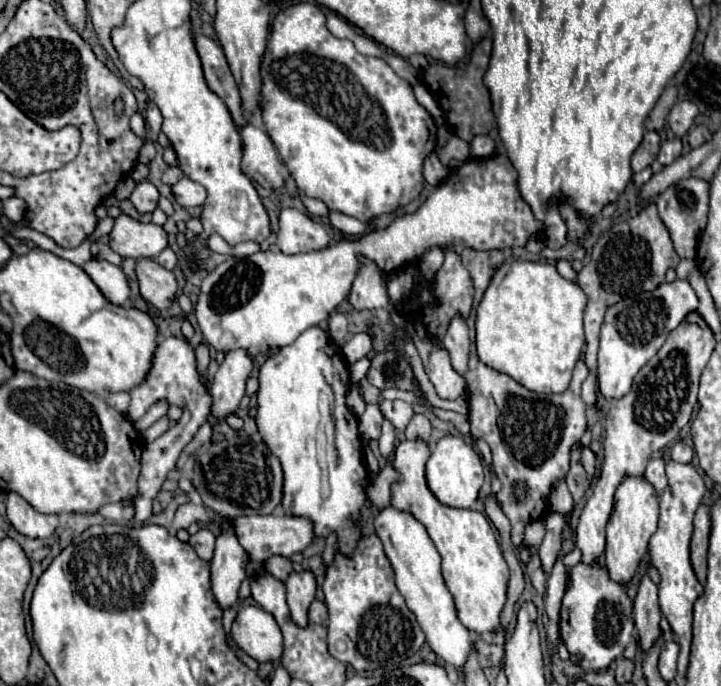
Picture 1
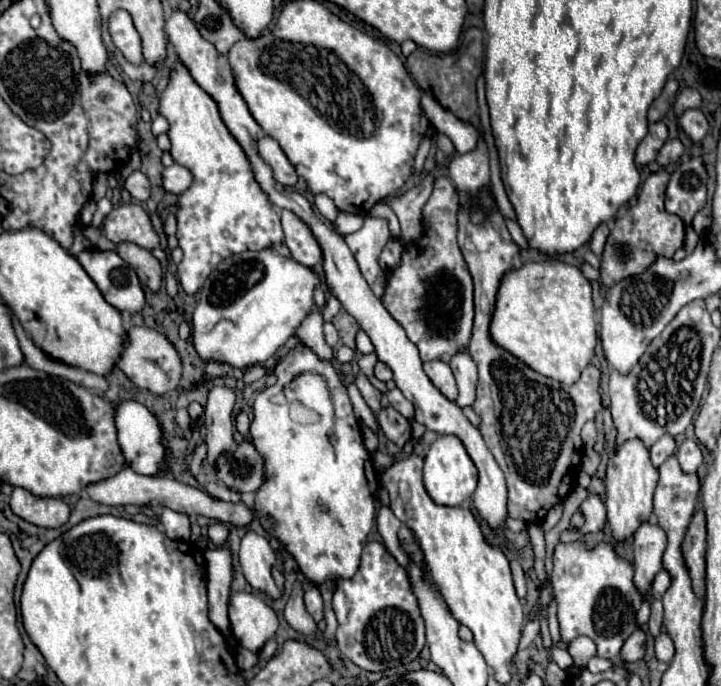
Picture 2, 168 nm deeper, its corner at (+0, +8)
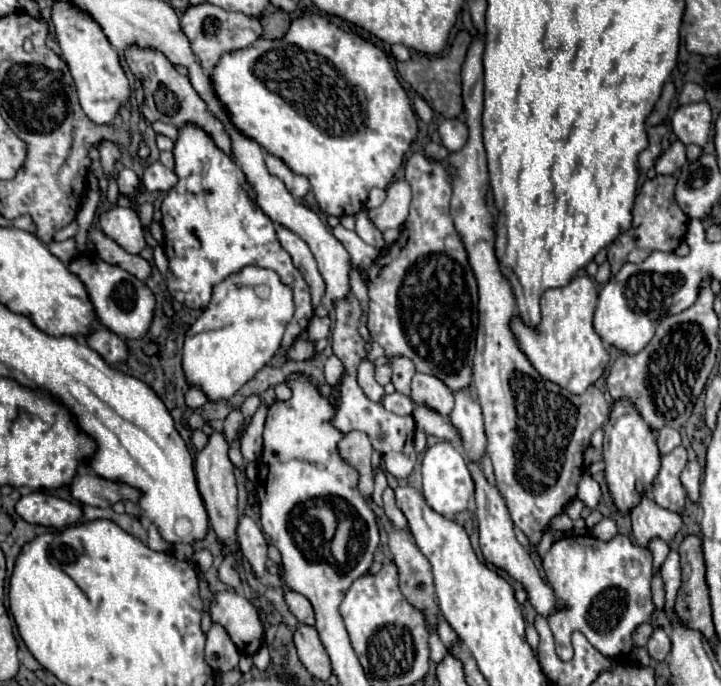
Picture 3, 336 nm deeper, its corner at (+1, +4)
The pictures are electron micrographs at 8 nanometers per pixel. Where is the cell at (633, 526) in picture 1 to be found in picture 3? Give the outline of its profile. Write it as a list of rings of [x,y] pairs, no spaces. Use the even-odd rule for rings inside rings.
[[[620,398],[614,402],[610,412],[610,422],[604,426],[604,462],[606,462],[606,482],[612,492],[614,504],[620,512],[632,510],[640,502],[640,496],[652,486],[660,470],[660,454],[656,446],[658,430],[652,430],[632,402]]]

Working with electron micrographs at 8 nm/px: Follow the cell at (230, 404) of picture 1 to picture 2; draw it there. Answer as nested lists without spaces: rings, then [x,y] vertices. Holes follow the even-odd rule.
[[[213,386],[209,390],[207,406],[205,406],[205,428],[207,428],[207,458],[215,464],[217,456],[229,450],[233,440],[233,406],[235,392],[227,386]]]

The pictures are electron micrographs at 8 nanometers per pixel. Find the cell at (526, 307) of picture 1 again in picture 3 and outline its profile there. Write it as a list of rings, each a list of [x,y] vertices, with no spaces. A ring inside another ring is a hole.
[[[576,276],[568,286],[546,290],[542,296],[540,328],[528,328],[520,318],[512,320],[512,332],[518,338],[520,350],[528,356],[532,366],[550,382],[566,388],[572,394],[582,394],[592,386],[610,362],[610,352],[602,346],[594,332],[592,316],[598,300],[598,290],[588,276]]]

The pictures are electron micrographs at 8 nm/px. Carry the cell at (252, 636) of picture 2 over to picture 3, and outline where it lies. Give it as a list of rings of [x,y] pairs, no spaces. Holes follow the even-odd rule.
[[[230,590],[216,592],[208,606],[208,614],[214,624],[220,624],[228,632],[242,654],[252,656],[260,650],[264,628],[258,610],[250,600]]]

